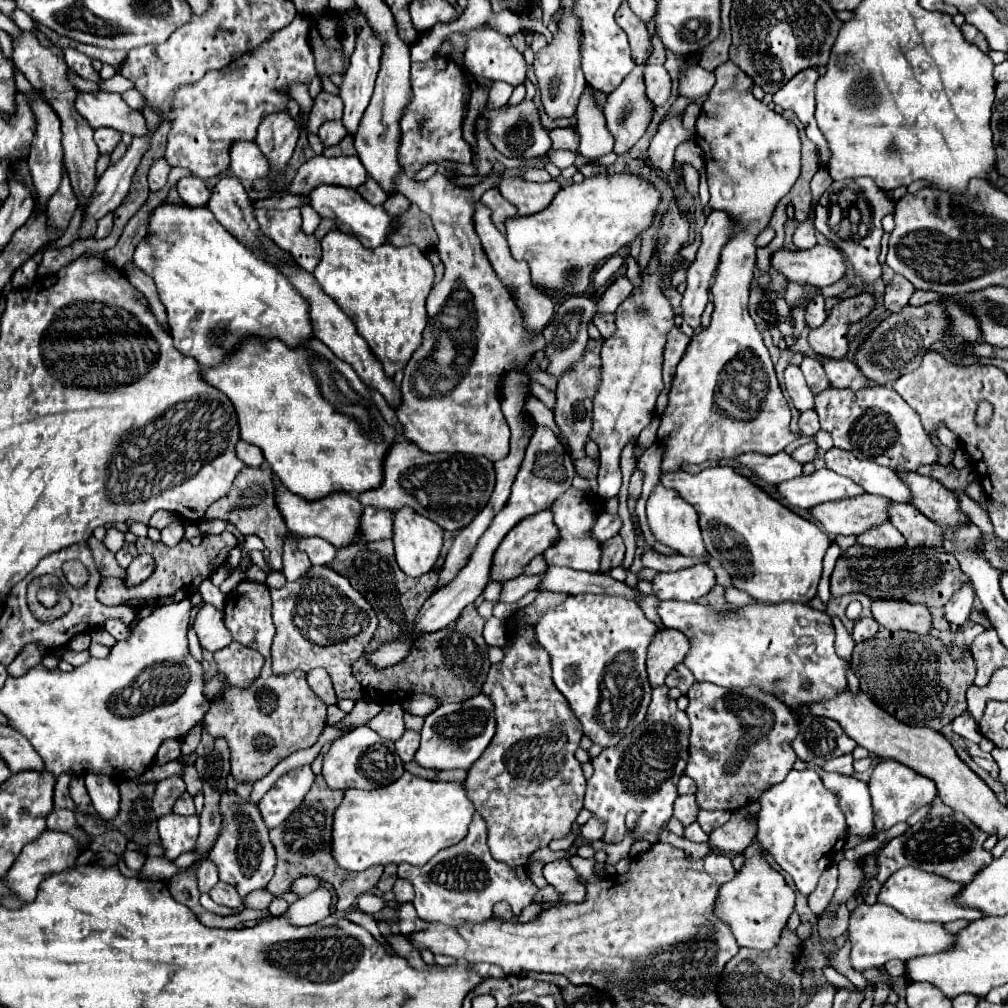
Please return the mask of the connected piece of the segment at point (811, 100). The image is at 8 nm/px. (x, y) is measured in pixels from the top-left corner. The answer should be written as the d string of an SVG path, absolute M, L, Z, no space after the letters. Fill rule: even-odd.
M806 68L796 74L782 90L774 94L774 104L784 110L792 110L805 126L807 137L816 144L822 156L822 164L826 166L830 159L828 143L818 128L815 118L815 85L818 80L818 70Z

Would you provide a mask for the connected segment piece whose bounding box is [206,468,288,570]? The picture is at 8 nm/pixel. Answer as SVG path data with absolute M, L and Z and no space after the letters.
M244 468L230 492L220 498L218 502L214 502L210 506L210 510L206 512L206 516L210 518L220 518L220 520L230 520L244 536L246 534L256 534L262 538L264 546L270 550L270 564L274 570L282 570L282 546L284 546L284 536L288 532L284 520L282 520L282 514L276 510L274 506L274 482L272 482L272 476L270 476L270 470L268 468Z

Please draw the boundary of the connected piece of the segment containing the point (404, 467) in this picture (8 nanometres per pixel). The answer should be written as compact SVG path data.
M396 442L384 456L382 464L382 484L378 488L366 490L358 494L358 500L362 506L374 506L374 508L386 508L396 510L396 506L412 506L416 512L424 514L426 518L432 518L438 526L444 530L460 530L472 522L472 518L486 506L492 486L494 486L494 466L484 456L472 456L472 454L424 454L418 446L412 442Z

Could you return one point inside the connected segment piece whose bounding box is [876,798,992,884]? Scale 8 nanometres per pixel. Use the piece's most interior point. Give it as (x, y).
(946, 843)

